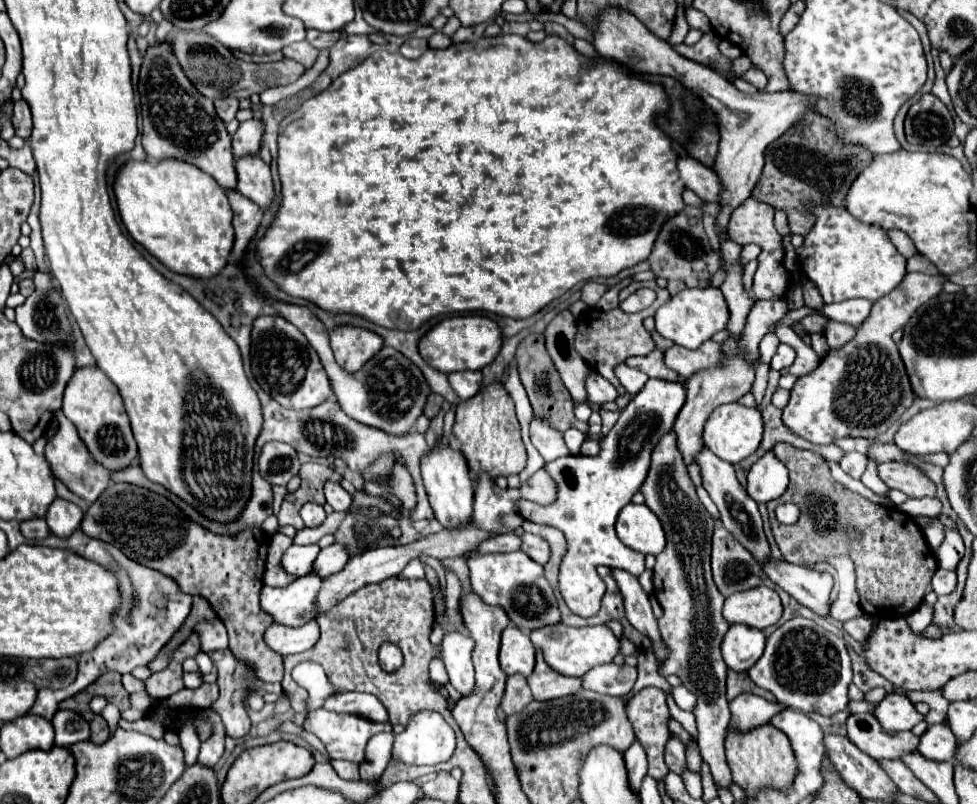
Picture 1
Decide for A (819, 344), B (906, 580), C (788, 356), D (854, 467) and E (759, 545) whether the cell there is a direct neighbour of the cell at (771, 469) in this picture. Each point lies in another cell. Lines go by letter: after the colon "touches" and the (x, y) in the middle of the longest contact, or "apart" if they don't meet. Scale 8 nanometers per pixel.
A: apart
B: touches (788, 474)
C: apart
D: apart
E: touches (751, 496)

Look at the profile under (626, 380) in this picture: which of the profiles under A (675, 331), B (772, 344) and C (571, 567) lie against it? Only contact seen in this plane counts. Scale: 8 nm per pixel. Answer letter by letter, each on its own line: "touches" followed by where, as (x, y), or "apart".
A: apart
B: apart
C: touches (642, 388)

